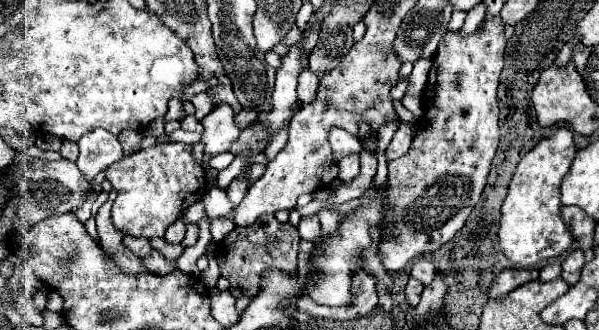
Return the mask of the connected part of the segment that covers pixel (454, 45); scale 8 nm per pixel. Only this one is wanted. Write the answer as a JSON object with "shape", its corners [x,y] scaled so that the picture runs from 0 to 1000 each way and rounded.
{"shape":[[[835,52],[815,58],[805,94],[791,106],[768,112],[768,100],[745,100],[721,179],[721,209],[715,221],[715,252],[705,282],[705,318],[711,324],[708,397],[694,397],[688,445],[678,476],[648,494],[648,567],[644,567],[644,627],[658,639],[658,724],[638,724],[631,767],[638,773],[638,803],[648,827],[668,827],[681,797],[708,767],[721,767],[748,736],[778,676],[791,621],[798,615],[818,494],[831,452],[831,233],[841,203],[841,82]]]}

